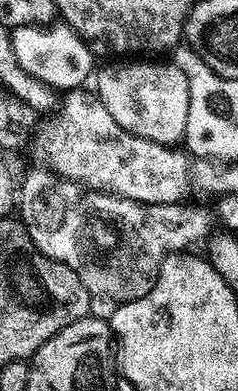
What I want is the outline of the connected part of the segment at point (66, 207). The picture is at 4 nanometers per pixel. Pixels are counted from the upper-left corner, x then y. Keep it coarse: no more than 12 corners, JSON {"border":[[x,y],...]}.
{"border":[[37,167],[16,209],[90,296],[152,291],[205,242],[187,203],[145,205]]}

